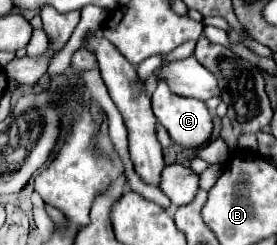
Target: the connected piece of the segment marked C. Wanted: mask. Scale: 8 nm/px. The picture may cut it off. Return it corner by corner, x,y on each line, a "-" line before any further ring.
158,83
152,95
152,111
166,127
172,141
186,149
200,149
212,137
212,117
204,101
178,97
170,93
168,85

